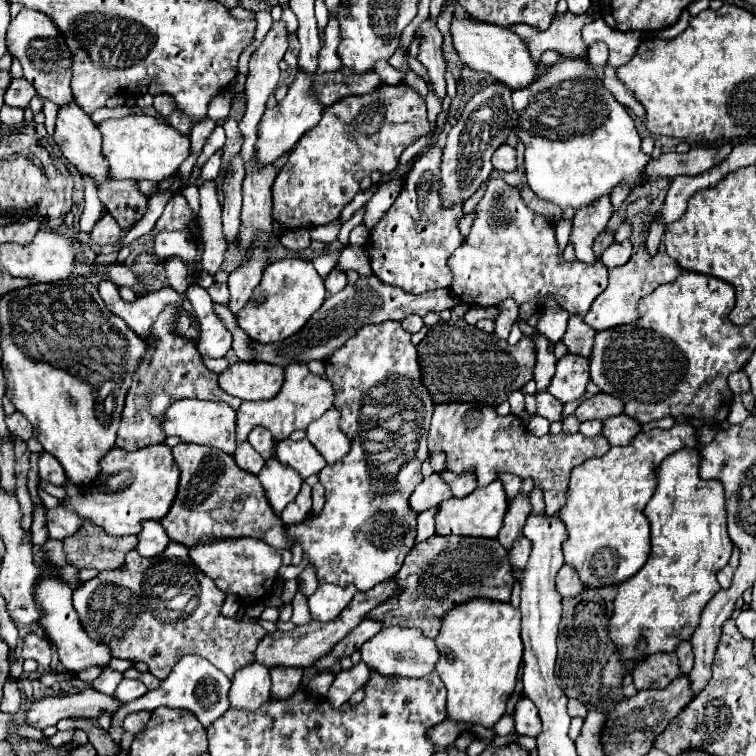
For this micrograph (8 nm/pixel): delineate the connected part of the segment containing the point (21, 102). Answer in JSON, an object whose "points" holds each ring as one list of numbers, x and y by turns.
{"points":[[18,78,18,80,12,80,12,84,8,86,8,92,4,96,4,102,8,106,22,106,22,108,26,108,28,102,34,96,36,96,34,86,26,78]]}

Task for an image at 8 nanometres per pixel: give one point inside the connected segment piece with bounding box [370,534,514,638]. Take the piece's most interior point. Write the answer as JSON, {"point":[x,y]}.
{"point":[447,570]}

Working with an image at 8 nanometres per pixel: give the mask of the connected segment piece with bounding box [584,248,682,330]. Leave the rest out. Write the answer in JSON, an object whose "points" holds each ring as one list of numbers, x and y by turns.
{"points":[[640,248,624,266,610,270,608,288,592,302,584,320,596,330,608,330,608,328,616,328,616,326,634,322,636,318,640,318,640,314,638,314,640,298,644,298,646,294,650,294,656,286,660,286,664,282,674,282,680,274,682,274,682,270,680,270,678,262,674,262,666,252,648,254,646,248]]}

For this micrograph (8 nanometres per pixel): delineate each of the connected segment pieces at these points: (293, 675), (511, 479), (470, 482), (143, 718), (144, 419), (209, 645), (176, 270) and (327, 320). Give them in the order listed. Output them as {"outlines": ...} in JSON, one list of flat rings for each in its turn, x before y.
{"outlines":[[[276,666,276,670,270,670,270,676,272,676,272,694,276,694,280,700,290,698,302,682,302,670,300,668]],[[498,474,498,480,502,480,504,490,506,490,506,494,508,494,508,500,512,500,512,498,520,492,522,478,516,478,514,474]],[[444,470,440,476,452,488,452,494,456,498,464,498,476,490,476,478,472,478,472,474,460,474,458,476,458,474,452,474,450,470]],[[134,712,134,714,126,716,124,730,132,732,132,734,138,734,138,732,142,732,142,728,146,726,148,720,150,720,150,712]],[[168,304,156,322,150,328,150,336,156,340,156,346,146,348,144,358,140,358,140,366,136,368,136,374,132,374,132,386,126,394,124,410,122,410,122,422,118,428,116,446,122,450,138,450,148,444,162,444,166,440,166,434,162,430,162,420,172,406,172,402,182,398,198,398,198,400,214,400,214,402,226,402,234,410,240,406,240,398,232,398,224,394,218,386,218,374,204,368,200,354,196,350,196,342,190,338,180,338,180,334,172,334,172,314,176,314,176,306]],[[172,542,162,554,154,558,144,558,136,550,126,556,126,564,118,570,100,572,96,578,84,582,78,590,74,590,72,606,80,616,84,630,96,642,104,642,112,648,114,658,126,658,136,662,146,662,150,672,164,680,174,664,186,654,204,656,218,670,222,670,228,678,232,678,240,668,254,662,254,650,264,638,266,630,256,622,238,622,234,618,222,616,220,608,226,594,216,588,216,584,190,560,188,550,176,542]],[[173,256,165,261,164,269,169,284,182,296,182,310,192,310,192,304,186,297,186,290,189,286,188,265,177,256]],[[372,274,366,278,358,278,356,284,348,284,342,292,326,298,324,304,320,306,320,310,316,314,312,314,308,324,300,332,296,332,292,338,280,340,276,344,250,342,250,346,256,352,256,360,268,362,268,364,278,364,278,366,288,366,292,362,324,360,366,324,386,322,386,320,402,322,410,314,426,316,428,312,452,310,454,304,456,304,456,296,452,294,452,290,436,290,436,292,412,296,396,286,388,286,388,284,380,282,380,278,376,278]]]}

